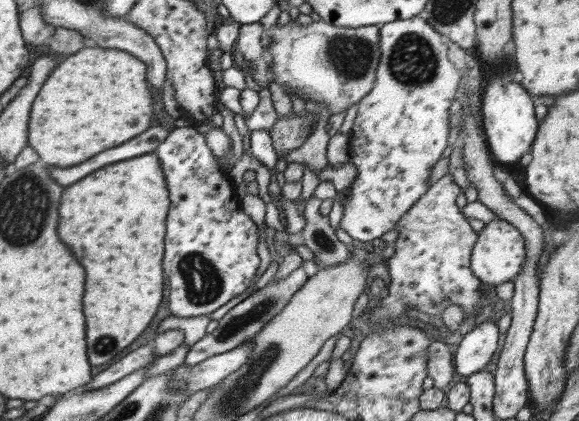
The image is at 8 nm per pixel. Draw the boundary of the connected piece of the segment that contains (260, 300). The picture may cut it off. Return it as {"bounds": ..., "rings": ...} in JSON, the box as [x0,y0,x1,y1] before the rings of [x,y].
{"bounds":[181,266,307,367],"rings":[[[301,266],[289,276],[269,282],[265,287],[244,299],[218,320],[218,327],[212,333],[205,334],[189,349],[187,356],[185,356],[184,364],[181,365],[192,367],[207,360],[210,356],[227,352],[239,346],[246,338],[253,338],[278,312],[283,310],[283,307],[291,300],[291,297],[305,284],[307,278]]]}

